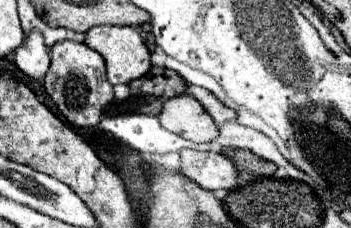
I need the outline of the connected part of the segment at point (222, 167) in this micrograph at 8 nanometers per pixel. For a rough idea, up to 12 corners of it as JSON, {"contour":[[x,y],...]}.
{"contour":[[181,150],[181,172],[205,190],[235,190],[235,162]]}

